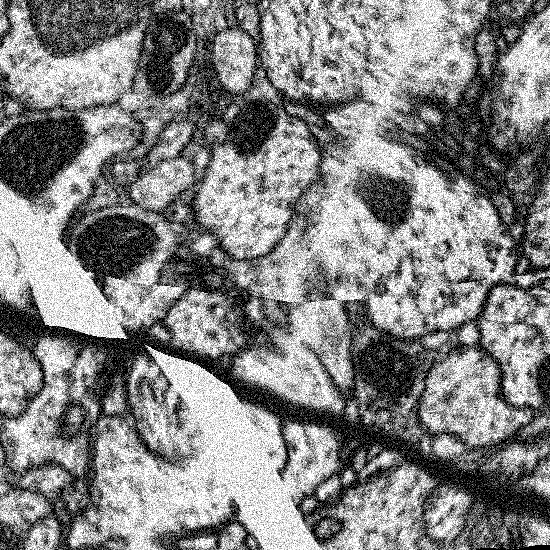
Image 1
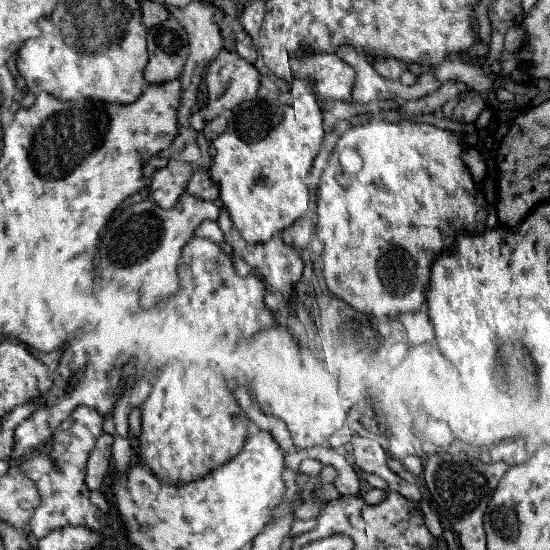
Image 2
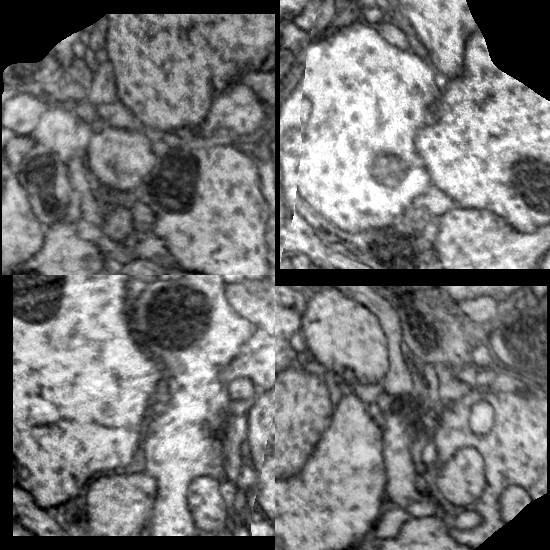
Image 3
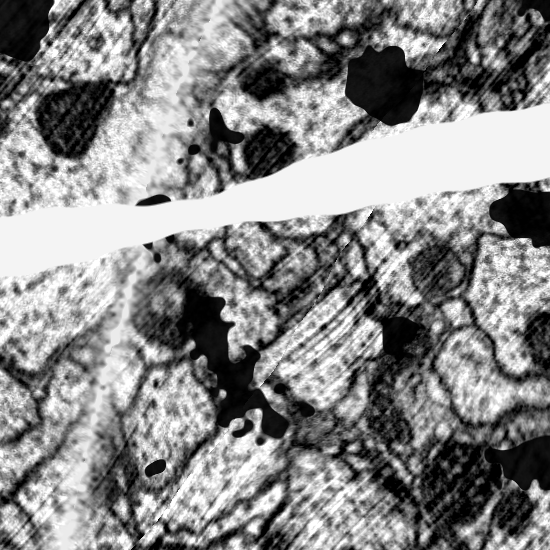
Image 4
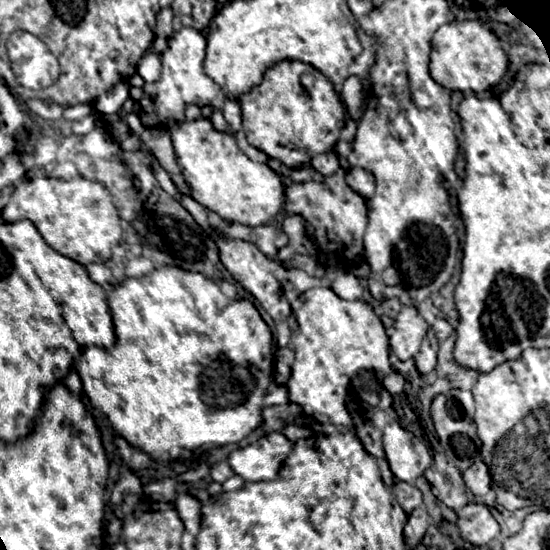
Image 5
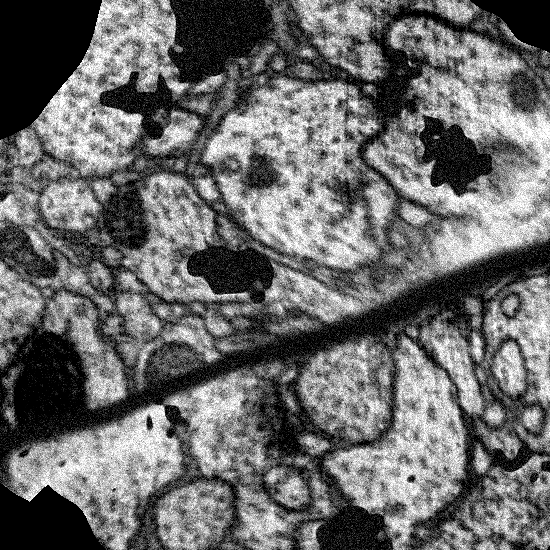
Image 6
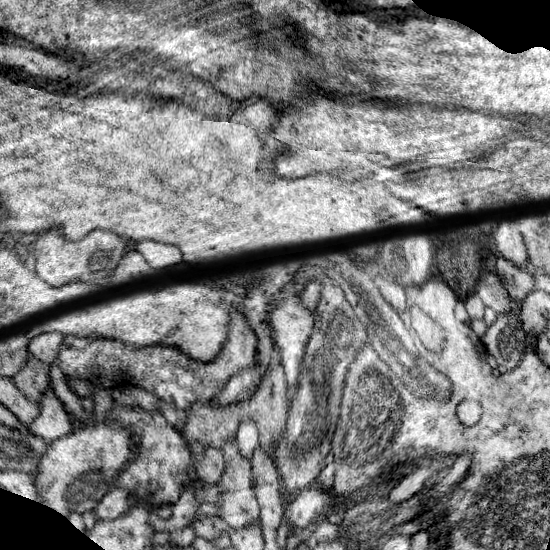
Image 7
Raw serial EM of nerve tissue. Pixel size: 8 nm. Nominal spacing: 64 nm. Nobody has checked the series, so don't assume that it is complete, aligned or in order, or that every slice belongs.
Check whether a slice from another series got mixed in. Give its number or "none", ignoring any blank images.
7

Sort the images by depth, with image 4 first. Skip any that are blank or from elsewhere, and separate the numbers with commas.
4, 2, 3, 6, 1, 5

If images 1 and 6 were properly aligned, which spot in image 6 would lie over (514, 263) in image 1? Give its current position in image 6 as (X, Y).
(368, 101)

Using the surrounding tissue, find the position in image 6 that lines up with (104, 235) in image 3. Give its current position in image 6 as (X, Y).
(89, 278)

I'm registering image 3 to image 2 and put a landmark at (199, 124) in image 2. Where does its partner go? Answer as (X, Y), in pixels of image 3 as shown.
(121, 222)

